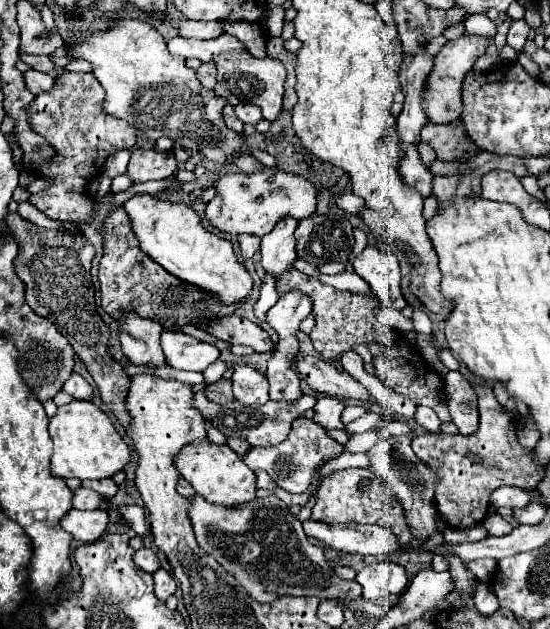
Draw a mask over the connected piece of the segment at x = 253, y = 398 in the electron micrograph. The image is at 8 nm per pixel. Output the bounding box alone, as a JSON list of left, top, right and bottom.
[232,366,268,404]

